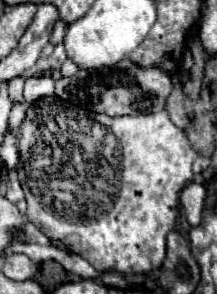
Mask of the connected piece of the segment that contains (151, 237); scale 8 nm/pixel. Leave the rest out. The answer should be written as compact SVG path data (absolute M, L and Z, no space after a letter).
M54 95L42 97L26 109L26 117L22 121L20 135L18 135L18 149L20 149L20 161L18 161L16 171L18 171L18 179L20 179L20 185L24 189L26 203L28 203L26 219L30 223L34 223L36 227L40 225L42 233L50 241L58 241L68 251L84 257L98 273L104 273L104 271L118 271L118 273L128 273L128 275L130 273L150 273L162 265L162 261L166 257L166 235L174 229L174 221L178 219L180 191L192 181L192 163L198 155L192 149L190 141L186 139L184 131L178 129L170 121L166 109L162 109L158 113L136 115L136 117L106 117L106 115L92 113L92 121L90 121L90 113L74 113L74 107L68 107L64 101L58 101L58 97L54 97Z

